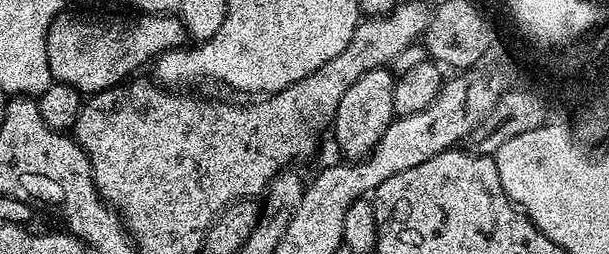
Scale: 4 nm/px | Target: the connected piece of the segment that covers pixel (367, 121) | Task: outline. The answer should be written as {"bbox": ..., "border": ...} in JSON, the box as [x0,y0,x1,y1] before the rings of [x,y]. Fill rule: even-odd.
{"bbox":[334,68,396,160],"border":[[[388,68],[371,70],[354,84],[350,84],[346,96],[342,96],[342,104],[338,104],[338,112],[334,119],[336,142],[348,160],[363,160],[372,153],[373,148],[382,140],[386,128],[392,122],[396,109],[394,108],[394,88],[396,78]]]}

